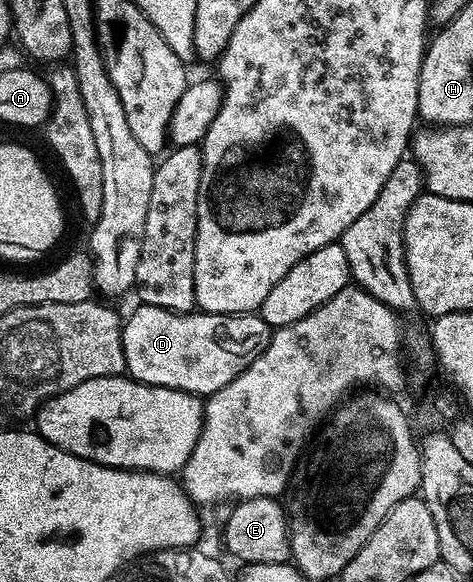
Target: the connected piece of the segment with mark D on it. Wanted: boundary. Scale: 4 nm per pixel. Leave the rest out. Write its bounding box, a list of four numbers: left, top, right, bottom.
[122,304,271,396]

